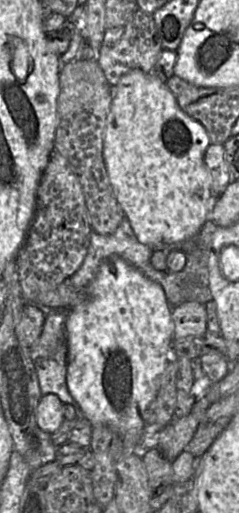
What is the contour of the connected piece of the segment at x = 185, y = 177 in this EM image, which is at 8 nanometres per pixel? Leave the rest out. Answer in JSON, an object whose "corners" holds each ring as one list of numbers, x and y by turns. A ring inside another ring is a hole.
{"corners":[[133,69,123,75,115,86,111,86,111,104,104,131,103,158,114,195,129,220,139,242,150,247,169,246,188,241,198,235,204,223,208,220,208,214,212,211,213,205,217,200,217,198,211,195,211,176,204,162,205,151,210,143,209,135,204,126,188,116,179,107,175,96,166,83,161,81,152,72,145,73,140,69]]}

